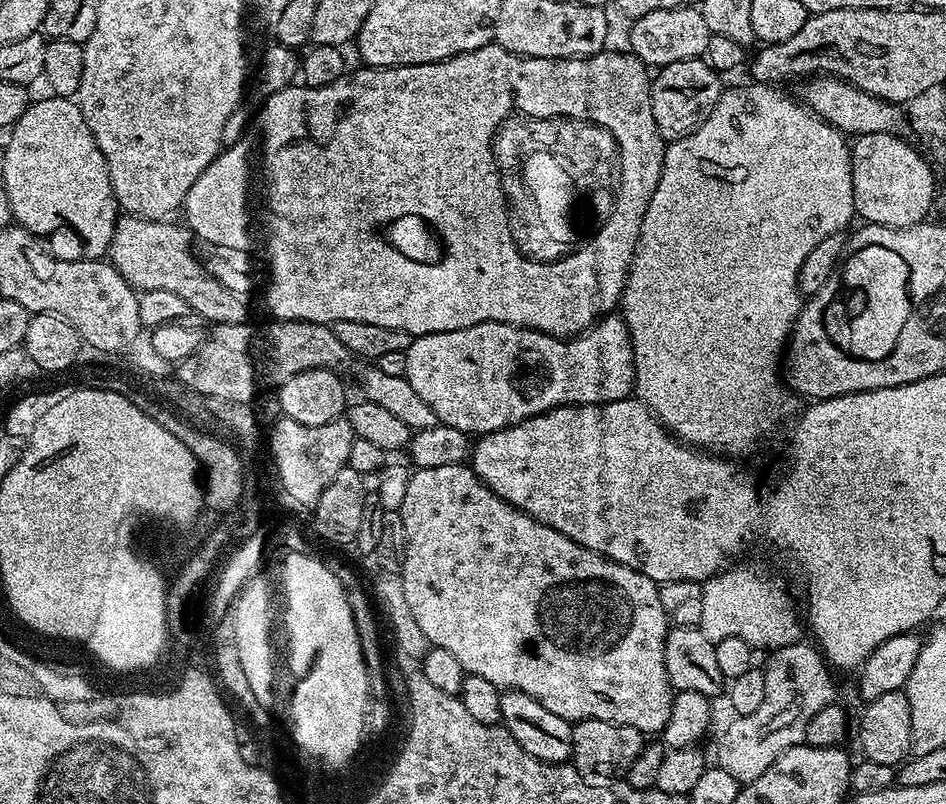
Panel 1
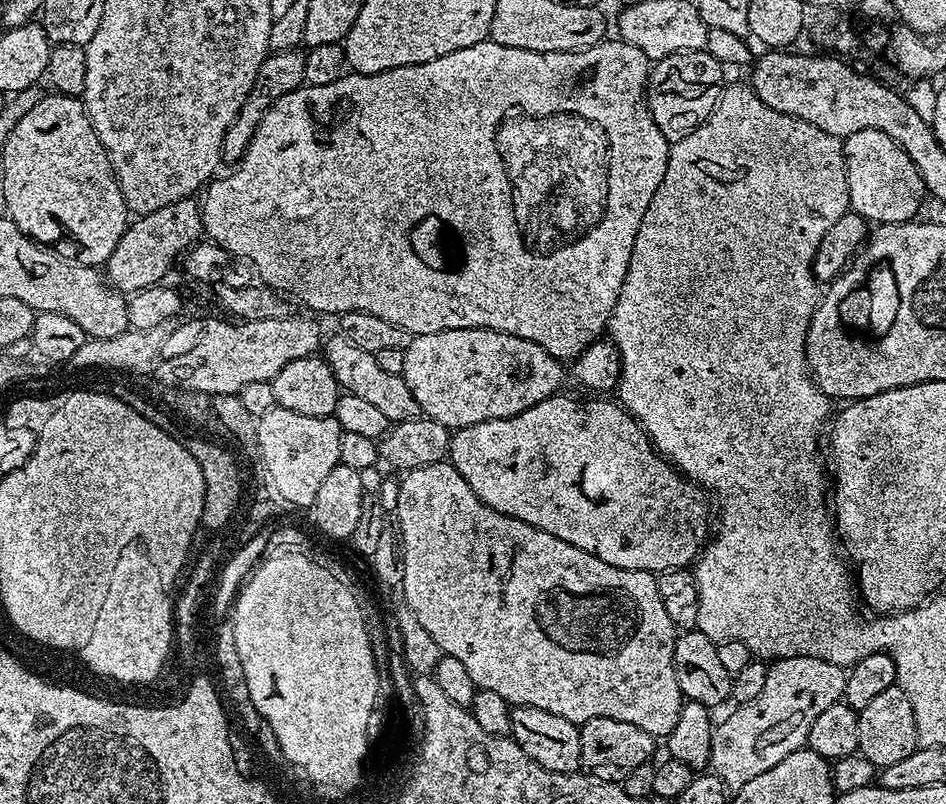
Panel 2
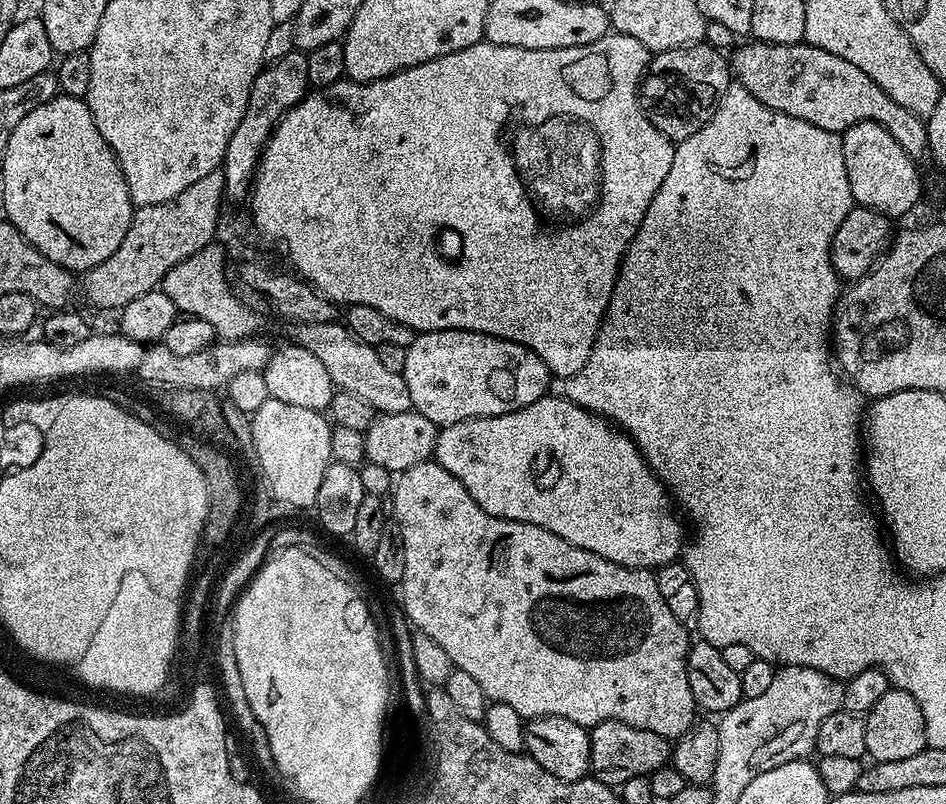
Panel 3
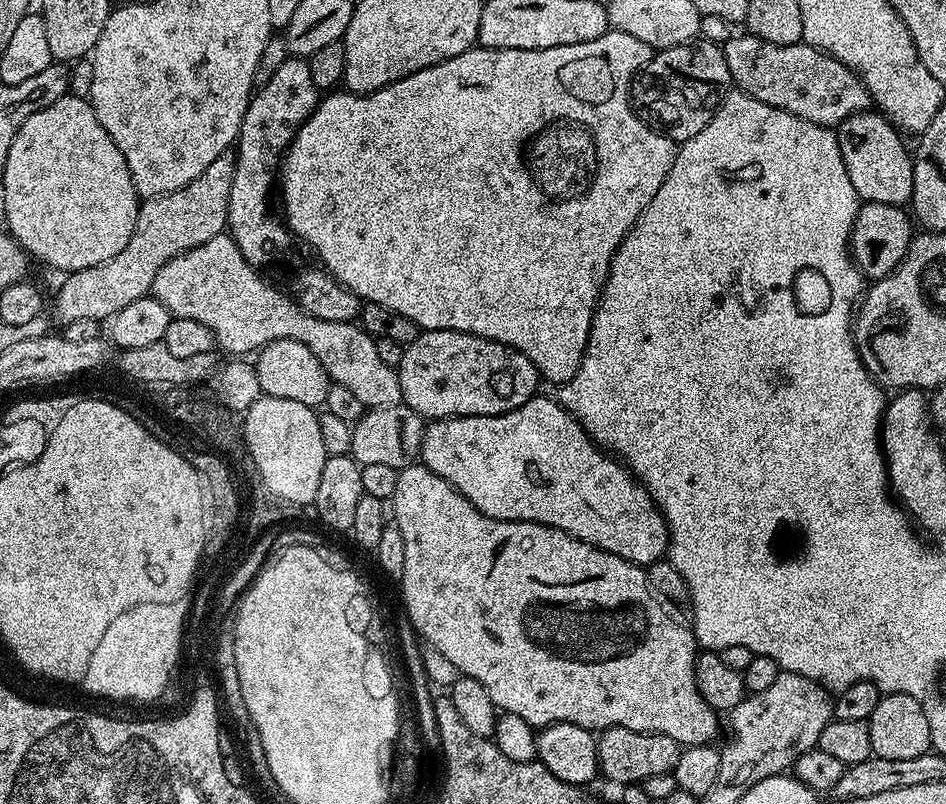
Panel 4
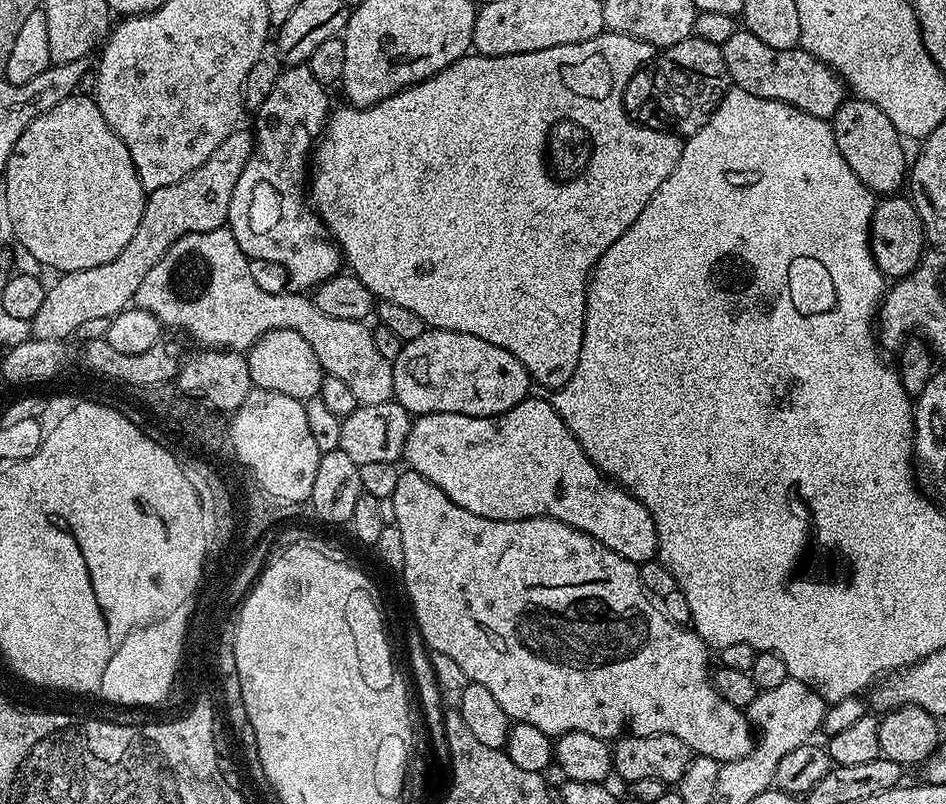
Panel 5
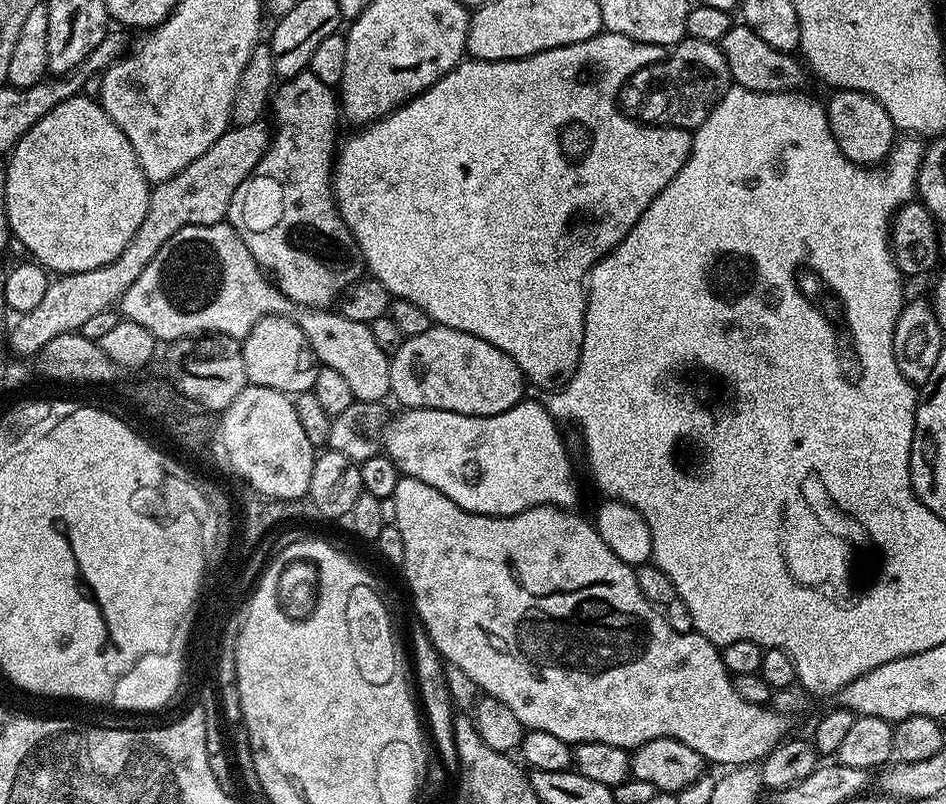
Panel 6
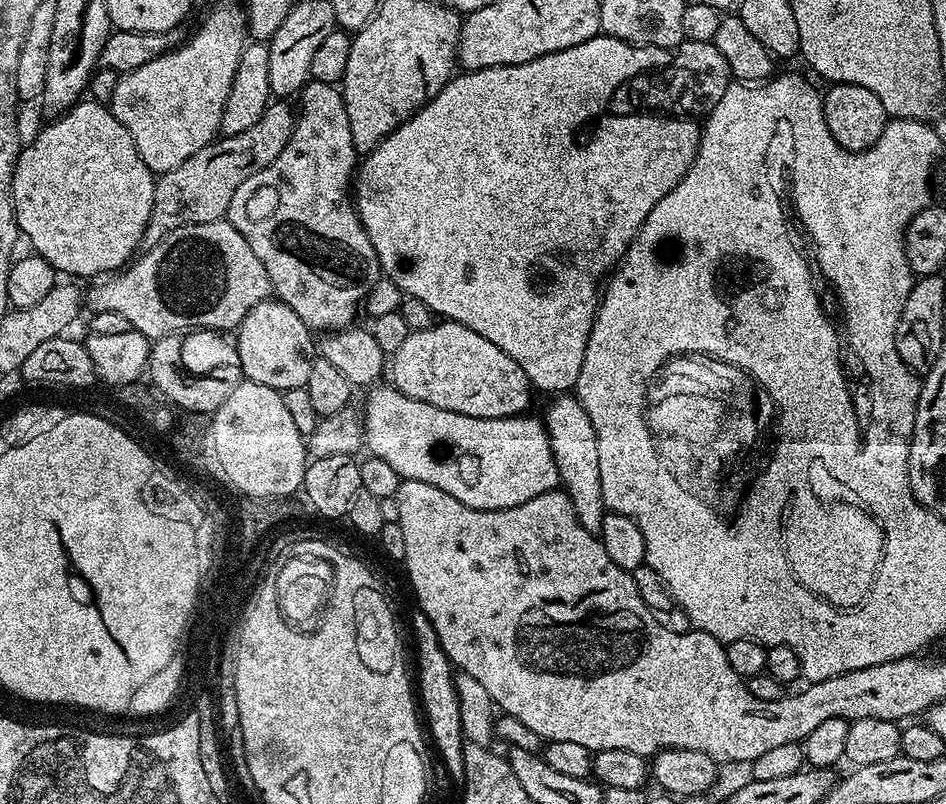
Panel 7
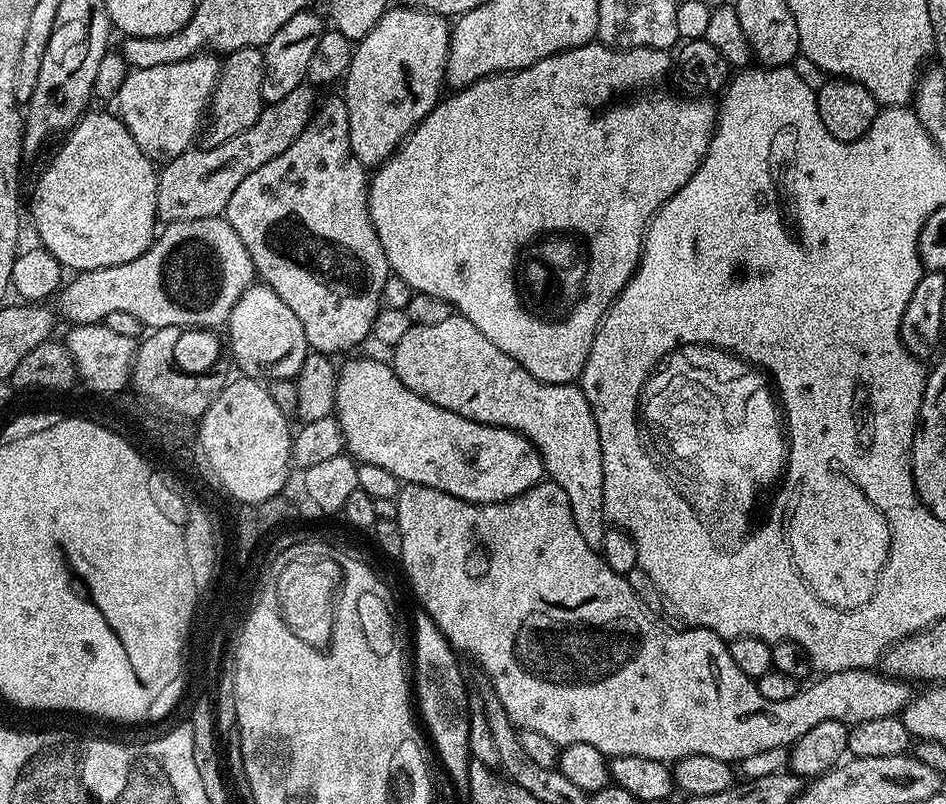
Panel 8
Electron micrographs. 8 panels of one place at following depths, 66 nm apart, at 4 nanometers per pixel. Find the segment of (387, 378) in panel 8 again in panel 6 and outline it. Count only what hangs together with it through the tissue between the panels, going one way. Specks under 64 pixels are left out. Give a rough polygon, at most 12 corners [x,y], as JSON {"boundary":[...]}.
{"boundary":[[541,401],[497,416],[404,408],[383,451],[483,516],[575,509]]}

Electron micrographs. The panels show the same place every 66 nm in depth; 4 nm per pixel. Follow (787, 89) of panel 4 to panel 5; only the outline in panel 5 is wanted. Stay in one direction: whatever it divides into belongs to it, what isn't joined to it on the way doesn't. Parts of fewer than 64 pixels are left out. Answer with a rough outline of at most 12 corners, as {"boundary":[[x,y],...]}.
{"boundary":[[747,30],[720,44],[729,81],[831,121],[846,99],[835,70],[802,47]]}

